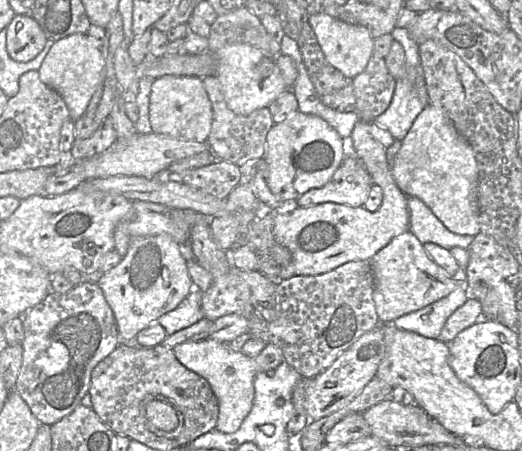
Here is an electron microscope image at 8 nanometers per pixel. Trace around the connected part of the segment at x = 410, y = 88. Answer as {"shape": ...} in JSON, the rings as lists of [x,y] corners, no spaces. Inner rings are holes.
{"shape":[[[395,27],[390,34],[404,48],[406,74],[404,78],[396,80],[394,94],[387,110],[371,123],[381,129],[388,130],[395,140],[403,141],[415,119],[429,105],[429,98],[421,65],[419,44],[413,40],[407,28]]]}

